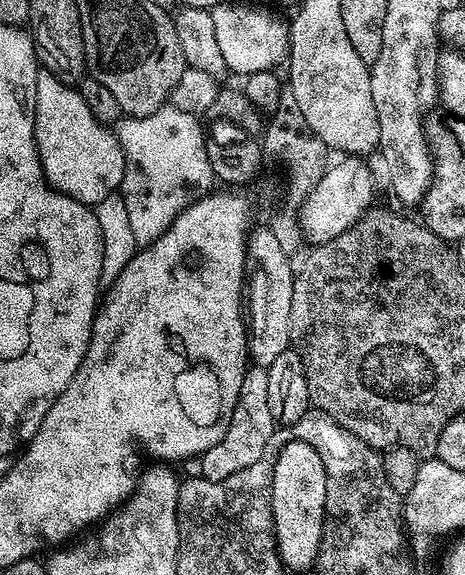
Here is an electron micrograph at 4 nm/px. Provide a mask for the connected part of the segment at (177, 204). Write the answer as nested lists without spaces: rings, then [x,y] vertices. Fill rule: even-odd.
[[[171,106],[159,108],[146,118],[129,116],[118,124],[120,145],[126,158],[126,170],[120,183],[119,195],[126,202],[126,214],[130,217],[130,227],[137,246],[153,244],[162,233],[182,214],[182,210],[213,191],[214,177],[210,158],[206,154],[206,132],[201,121]]]

